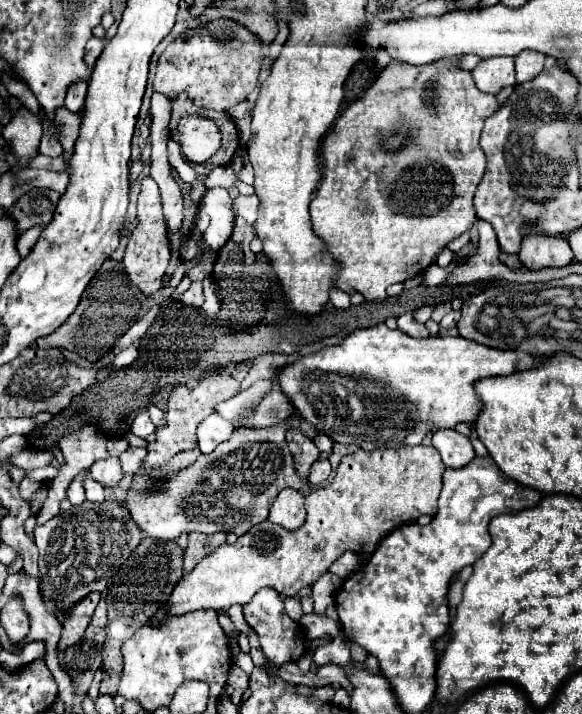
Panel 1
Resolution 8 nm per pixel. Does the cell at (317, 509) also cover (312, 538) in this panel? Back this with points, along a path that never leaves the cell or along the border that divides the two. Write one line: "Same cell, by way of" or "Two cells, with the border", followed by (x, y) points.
Same cell, by way of (313, 529)

